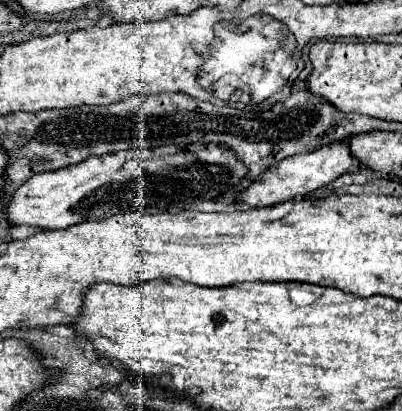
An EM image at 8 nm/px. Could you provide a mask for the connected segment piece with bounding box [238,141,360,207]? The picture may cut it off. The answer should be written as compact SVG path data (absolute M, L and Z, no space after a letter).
M336 141L332 145L320 147L318 151L312 151L308 155L294 155L292 159L280 161L276 167L264 171L264 179L252 181L250 187L246 191L242 191L238 197L240 197L240 201L248 203L250 207L272 207L276 203L290 201L296 195L308 195L308 193L332 183L336 177L340 177L348 171L356 171L358 167L360 167L360 161L356 161L354 155L350 155L348 141Z

